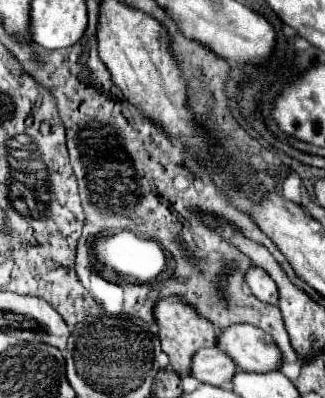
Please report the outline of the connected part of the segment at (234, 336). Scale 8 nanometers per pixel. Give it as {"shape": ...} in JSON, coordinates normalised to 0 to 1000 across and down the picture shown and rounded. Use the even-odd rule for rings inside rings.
{"shape":[[[720,814],[683,829],[671,844],[671,874],[708,889],[757,935],[837,935],[874,910],[837,844],[775,814]]]}

